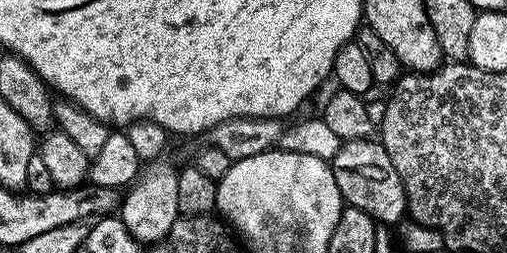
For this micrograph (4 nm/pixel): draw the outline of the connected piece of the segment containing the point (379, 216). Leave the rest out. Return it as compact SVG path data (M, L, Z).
M378 140L342 142L329 164L333 179L337 179L337 191L341 191L344 202L350 208L365 211L365 215L372 217L380 226L398 226L408 216L407 196L401 175L397 175L393 159L389 159L385 147Z

